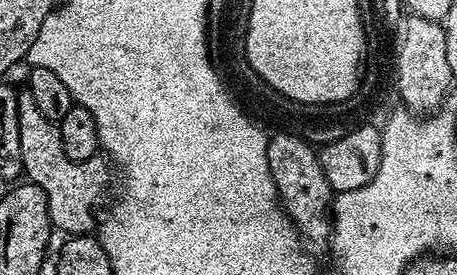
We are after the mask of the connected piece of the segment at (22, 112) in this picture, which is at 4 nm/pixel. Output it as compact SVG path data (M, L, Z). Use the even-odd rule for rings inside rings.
M26 91L19 93L19 122L23 171L30 184L41 187L41 191L45 191L52 226L58 232L60 229L63 235L90 234L97 225L95 208L103 197L103 188L111 181L112 170L108 162L99 155L87 161L69 159L69 155L65 155L65 147L61 147L58 124L45 119L45 115L37 111L37 103L33 103L33 95Z

